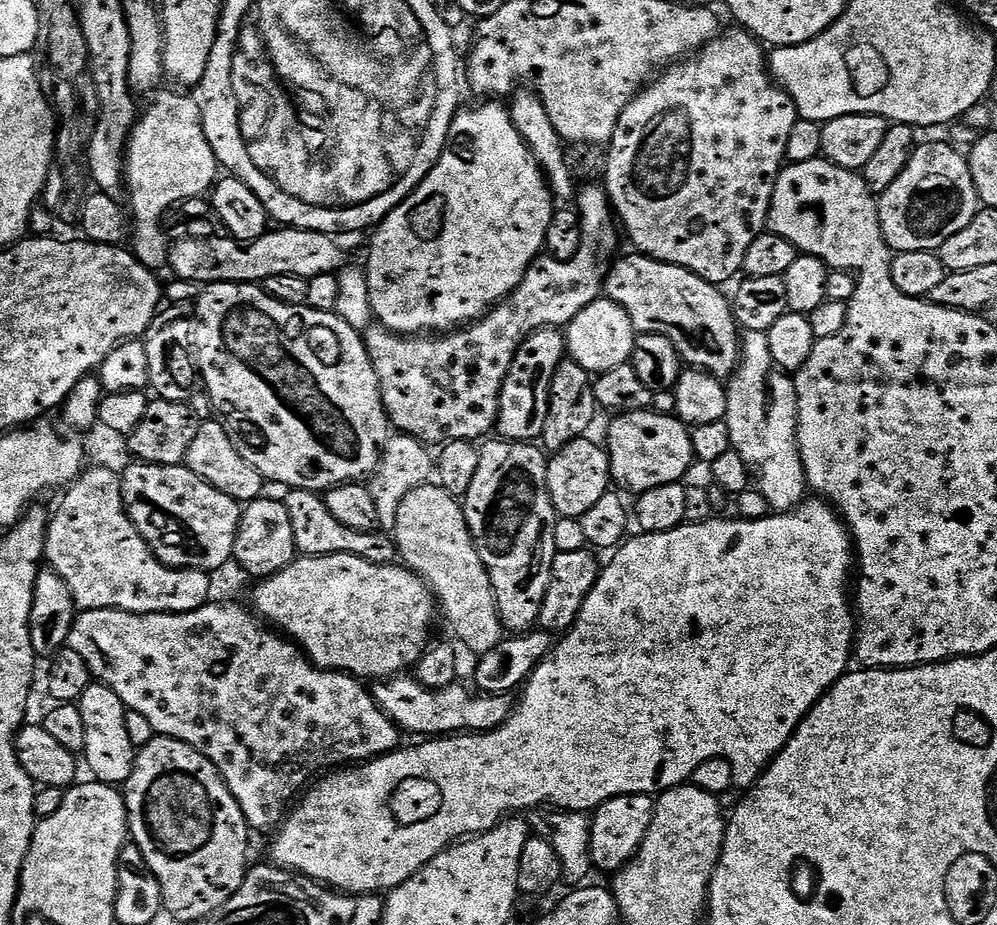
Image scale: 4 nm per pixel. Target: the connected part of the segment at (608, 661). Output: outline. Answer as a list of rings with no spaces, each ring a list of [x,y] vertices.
[[[808,498],[797,504],[790,512],[767,515],[762,517],[761,520],[716,520],[717,518],[709,518],[697,524],[685,522],[669,532],[636,534],[636,537],[633,535],[631,538],[625,539],[624,543],[611,553],[612,561],[609,564],[605,563],[603,565],[600,576],[596,580],[596,585],[590,590],[590,594],[586,598],[586,602],[582,606],[578,618],[573,622],[572,627],[563,633],[561,640],[564,641],[561,644],[559,641],[553,647],[552,651],[540,661],[538,667],[532,669],[532,675],[528,677],[522,688],[524,697],[518,700],[518,703],[512,709],[512,713],[508,716],[508,721],[501,728],[495,728],[493,732],[482,732],[479,734],[452,734],[447,738],[428,738],[423,742],[416,742],[420,744],[414,745],[413,748],[401,746],[395,752],[387,752],[385,756],[378,756],[375,760],[361,762],[355,765],[355,767],[348,766],[343,770],[337,771],[335,774],[325,775],[323,779],[316,782],[321,782],[321,784],[313,783],[303,793],[302,799],[291,809],[287,819],[279,825],[278,831],[275,833],[277,836],[272,840],[271,863],[277,868],[287,868],[290,872],[306,876],[309,880],[315,880],[333,890],[339,890],[349,894],[384,894],[393,888],[397,888],[399,884],[406,882],[414,874],[418,874],[418,870],[426,867],[438,853],[444,852],[445,849],[452,847],[453,844],[465,839],[465,837],[471,838],[479,836],[482,832],[488,832],[491,828],[495,828],[501,819],[507,817],[509,813],[524,814],[529,810],[535,810],[541,806],[551,806],[565,812],[582,812],[588,814],[599,808],[601,804],[614,799],[615,796],[647,796],[649,794],[666,792],[670,788],[678,788],[681,784],[691,781],[694,770],[698,770],[698,766],[702,766],[702,762],[706,762],[710,758],[718,758],[719,756],[730,762],[731,780],[734,783],[735,789],[740,792],[747,791],[748,788],[756,783],[757,778],[763,773],[764,769],[771,764],[773,758],[788,745],[788,739],[796,733],[796,727],[802,723],[813,706],[824,697],[824,693],[841,676],[849,671],[850,665],[848,665],[848,659],[851,661],[854,656],[854,637],[856,634],[854,608],[850,603],[850,580],[848,584],[848,575],[851,572],[853,575],[854,572],[854,545],[852,543],[852,534],[848,531],[848,525],[838,515],[837,509],[833,508],[823,498]]]

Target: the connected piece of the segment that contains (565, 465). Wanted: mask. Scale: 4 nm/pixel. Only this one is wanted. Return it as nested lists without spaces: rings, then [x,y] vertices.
[[[581,438],[562,446],[551,453],[546,470],[546,486],[552,499],[557,517],[565,516],[578,520],[586,510],[590,510],[610,490],[613,483],[612,464],[608,453],[592,441],[592,438]]]

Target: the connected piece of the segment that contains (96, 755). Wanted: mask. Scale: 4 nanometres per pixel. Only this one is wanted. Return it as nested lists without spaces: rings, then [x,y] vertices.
[[[93,682],[80,696],[78,707],[86,726],[86,746],[82,760],[83,763],[84,760],[88,763],[88,768],[92,771],[91,779],[101,784],[122,786],[130,778],[138,751],[126,732],[127,711],[122,698],[118,698],[118,694],[114,694],[114,690],[107,688],[105,684]]]

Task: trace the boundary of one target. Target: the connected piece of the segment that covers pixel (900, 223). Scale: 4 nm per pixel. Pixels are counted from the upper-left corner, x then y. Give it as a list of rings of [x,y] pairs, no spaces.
[[[948,142],[924,144],[921,148],[919,145],[908,157],[902,174],[894,178],[886,191],[879,193],[882,234],[893,253],[936,252],[946,238],[954,238],[958,230],[966,230],[966,226],[970,226],[981,203],[965,153],[960,152],[963,151]]]

